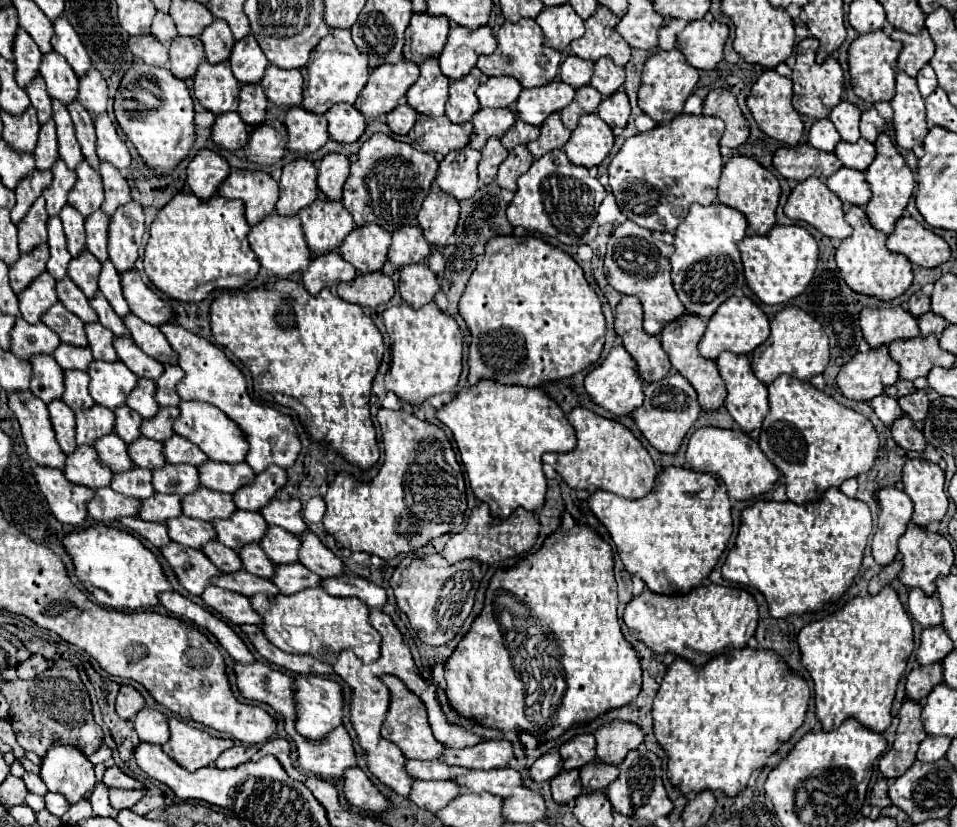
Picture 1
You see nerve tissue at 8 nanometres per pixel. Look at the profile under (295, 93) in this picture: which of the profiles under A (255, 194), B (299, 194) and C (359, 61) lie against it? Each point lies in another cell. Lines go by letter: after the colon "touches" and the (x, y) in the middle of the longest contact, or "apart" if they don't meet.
A: apart
B: apart
C: touches (303, 85)

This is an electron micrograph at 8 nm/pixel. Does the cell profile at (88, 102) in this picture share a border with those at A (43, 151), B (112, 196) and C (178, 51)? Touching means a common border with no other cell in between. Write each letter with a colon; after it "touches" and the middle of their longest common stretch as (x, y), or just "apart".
A: apart
B: apart
C: apart

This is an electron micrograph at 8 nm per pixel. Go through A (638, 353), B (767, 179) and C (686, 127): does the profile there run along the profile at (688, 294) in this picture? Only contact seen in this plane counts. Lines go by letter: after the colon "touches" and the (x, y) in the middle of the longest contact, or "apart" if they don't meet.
A: apart
B: touches (737, 211)
C: touches (689, 208)

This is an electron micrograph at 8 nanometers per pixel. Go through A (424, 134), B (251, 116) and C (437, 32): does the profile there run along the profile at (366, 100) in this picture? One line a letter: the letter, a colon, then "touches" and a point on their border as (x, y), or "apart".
A: apart
B: apart
C: touches (411, 61)

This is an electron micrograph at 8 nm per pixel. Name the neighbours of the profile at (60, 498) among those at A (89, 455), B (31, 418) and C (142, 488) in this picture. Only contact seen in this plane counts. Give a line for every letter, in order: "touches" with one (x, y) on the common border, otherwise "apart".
A: touches (76, 483)
B: touches (49, 466)
C: apart

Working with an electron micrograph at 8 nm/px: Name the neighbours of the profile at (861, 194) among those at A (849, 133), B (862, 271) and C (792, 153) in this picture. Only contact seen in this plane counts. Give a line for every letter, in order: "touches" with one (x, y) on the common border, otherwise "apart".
A: apart
B: touches (854, 205)
C: touches (833, 172)

